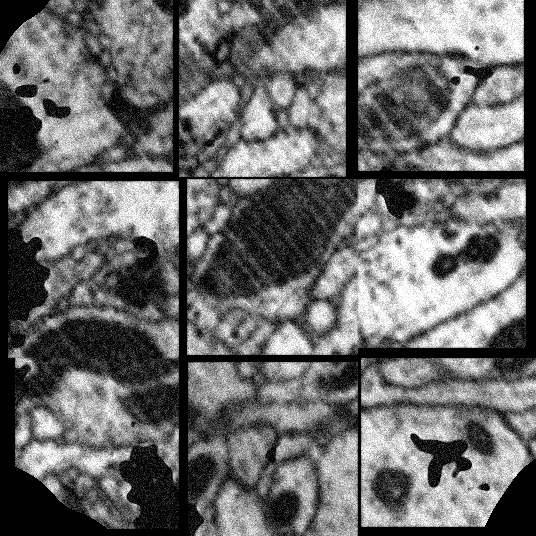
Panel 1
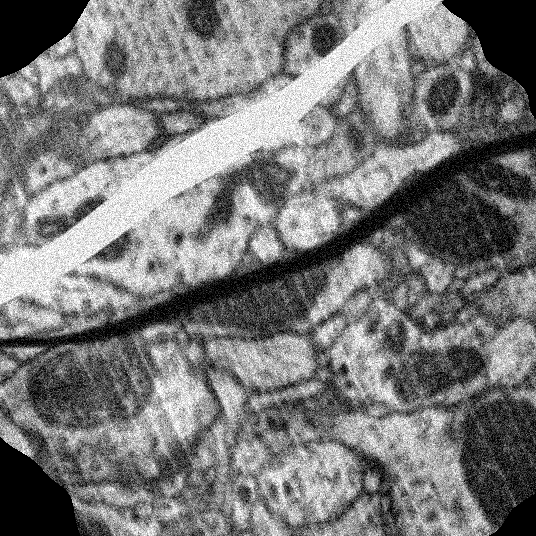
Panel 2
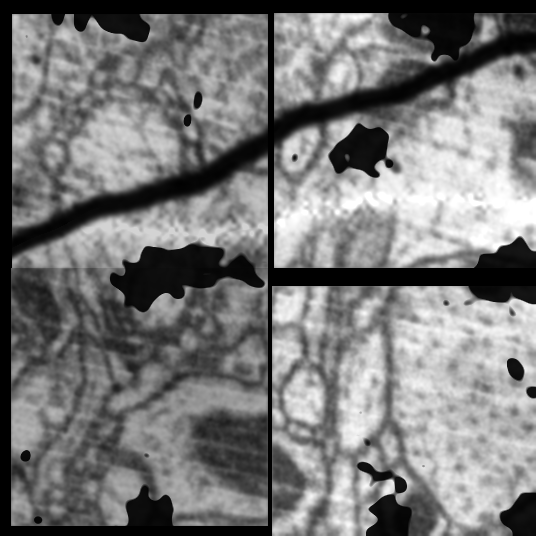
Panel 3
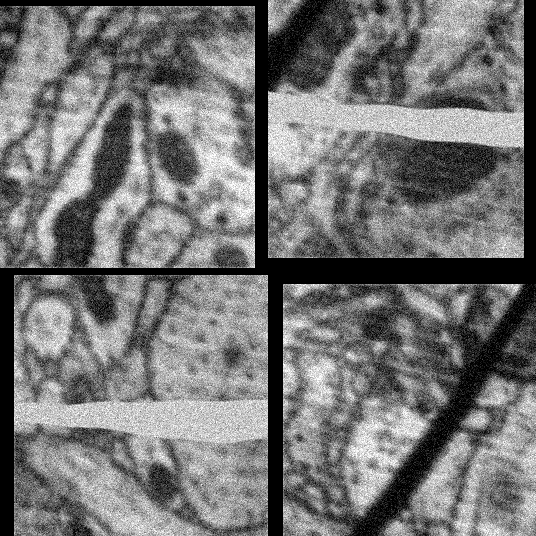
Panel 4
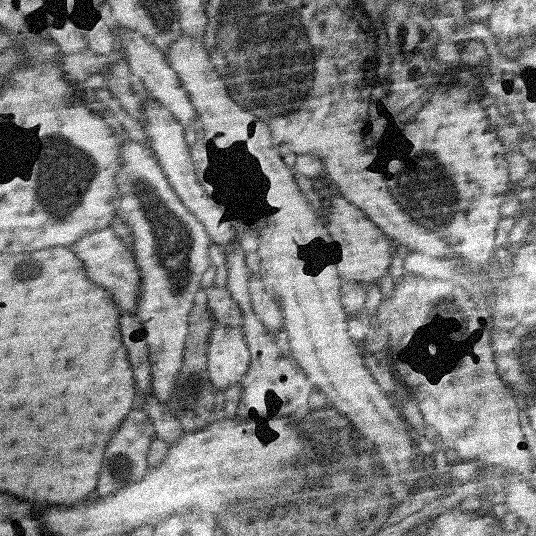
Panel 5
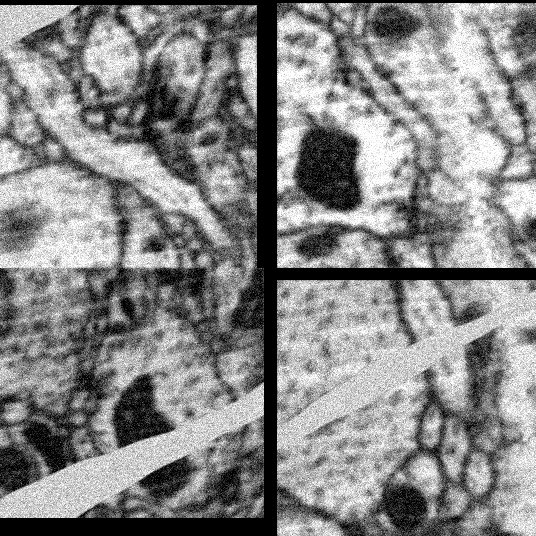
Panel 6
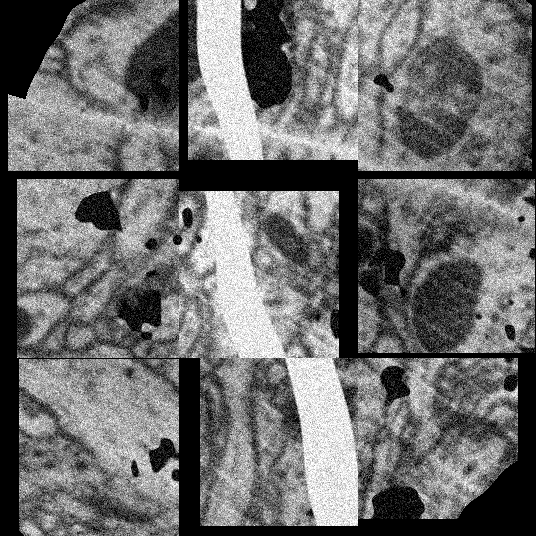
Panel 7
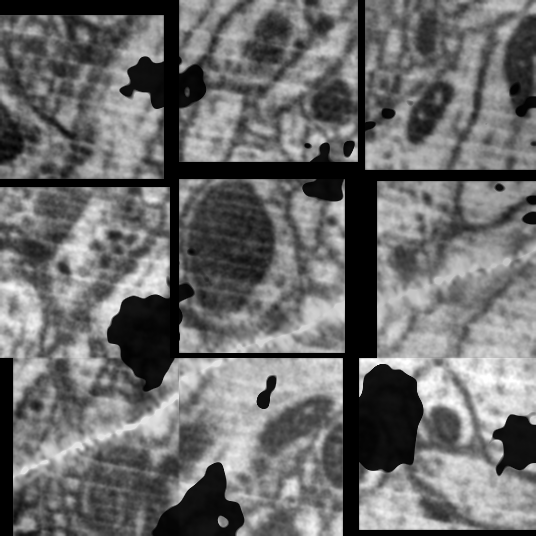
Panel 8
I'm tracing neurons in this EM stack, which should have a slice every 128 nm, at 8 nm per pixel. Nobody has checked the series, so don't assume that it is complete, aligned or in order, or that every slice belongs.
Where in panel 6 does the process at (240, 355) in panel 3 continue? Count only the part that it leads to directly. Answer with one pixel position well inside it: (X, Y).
(23, 128)

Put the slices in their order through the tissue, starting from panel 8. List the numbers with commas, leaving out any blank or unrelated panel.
8, 1, 2, 4, 5, 7, 6, 3

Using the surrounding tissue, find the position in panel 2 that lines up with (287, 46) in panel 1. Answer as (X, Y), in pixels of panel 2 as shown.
(194, 480)

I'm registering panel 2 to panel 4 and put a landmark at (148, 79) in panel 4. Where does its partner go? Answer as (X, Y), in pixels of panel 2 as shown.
(23, 216)

